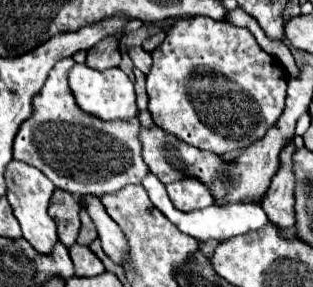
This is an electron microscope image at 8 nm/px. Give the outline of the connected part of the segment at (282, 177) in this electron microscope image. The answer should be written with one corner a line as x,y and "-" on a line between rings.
290,142
290,146
284,146
284,150
280,154
278,172
274,174
272,184
266,190
261,202
268,219
282,228
290,228
296,224
294,209
296,178
292,172
292,154
294,154
294,144

